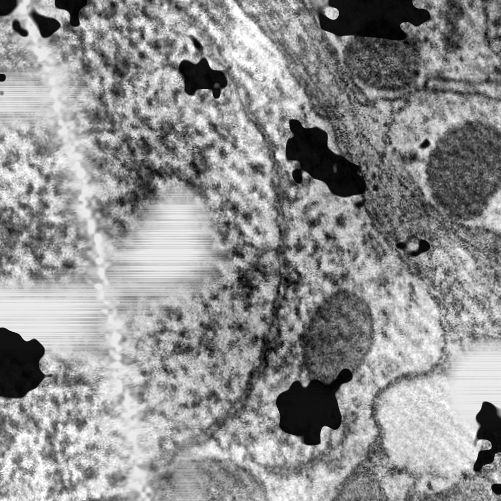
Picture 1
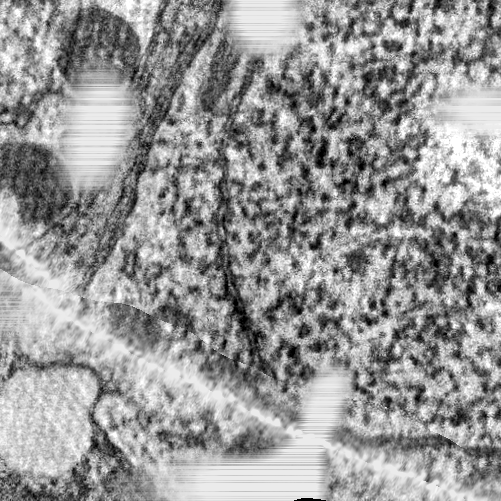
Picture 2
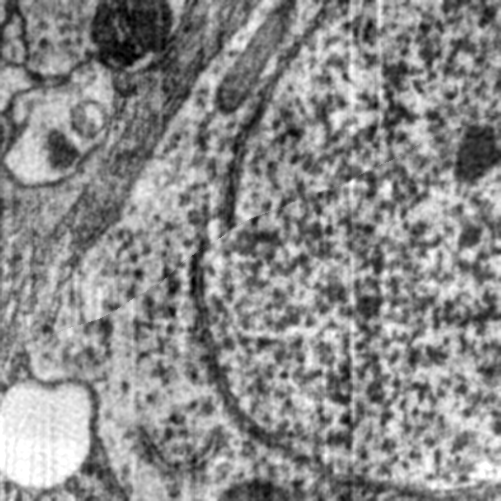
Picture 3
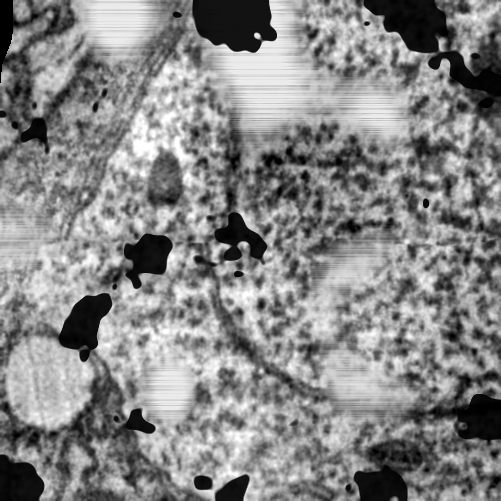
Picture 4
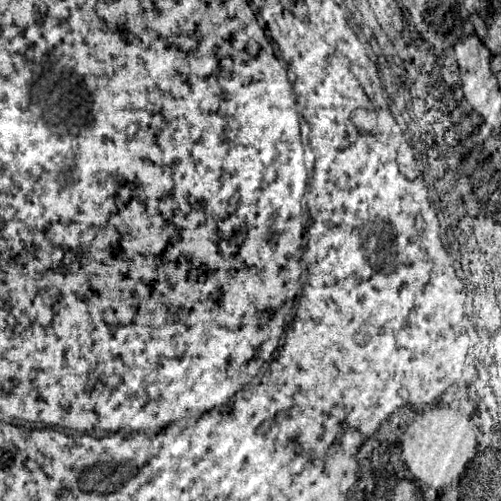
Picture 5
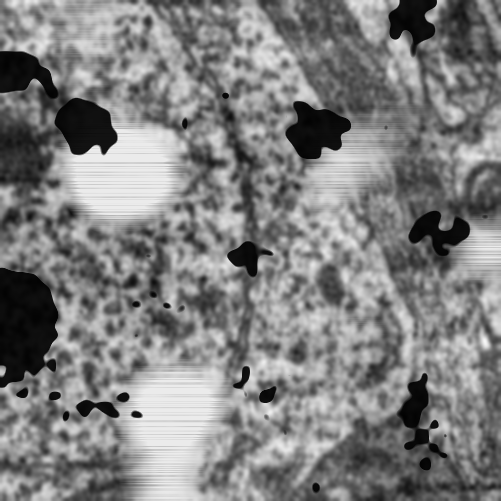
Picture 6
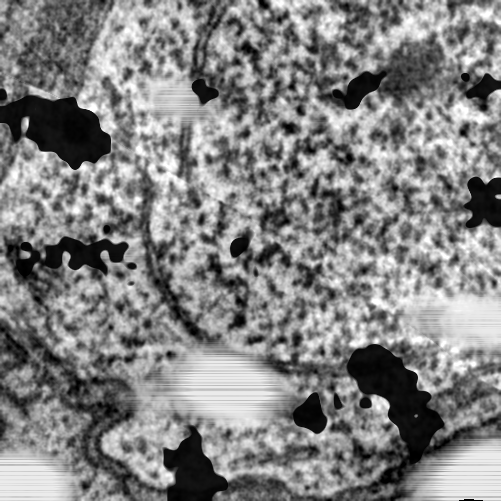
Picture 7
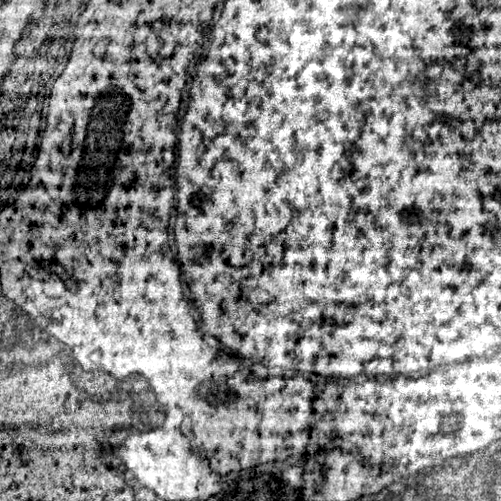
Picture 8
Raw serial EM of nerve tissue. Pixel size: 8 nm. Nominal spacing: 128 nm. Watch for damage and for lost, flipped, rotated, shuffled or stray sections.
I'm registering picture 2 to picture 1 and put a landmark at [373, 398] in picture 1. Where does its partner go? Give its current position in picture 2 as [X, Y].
[99, 382]

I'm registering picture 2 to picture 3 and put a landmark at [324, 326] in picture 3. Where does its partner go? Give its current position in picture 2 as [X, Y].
[361, 298]

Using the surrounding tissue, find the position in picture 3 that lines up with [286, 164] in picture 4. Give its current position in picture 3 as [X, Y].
[261, 231]

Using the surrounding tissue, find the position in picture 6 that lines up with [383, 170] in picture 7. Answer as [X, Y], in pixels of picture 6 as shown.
[42, 238]

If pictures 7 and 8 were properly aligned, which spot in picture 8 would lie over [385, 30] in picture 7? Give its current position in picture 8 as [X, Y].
[377, 27]

